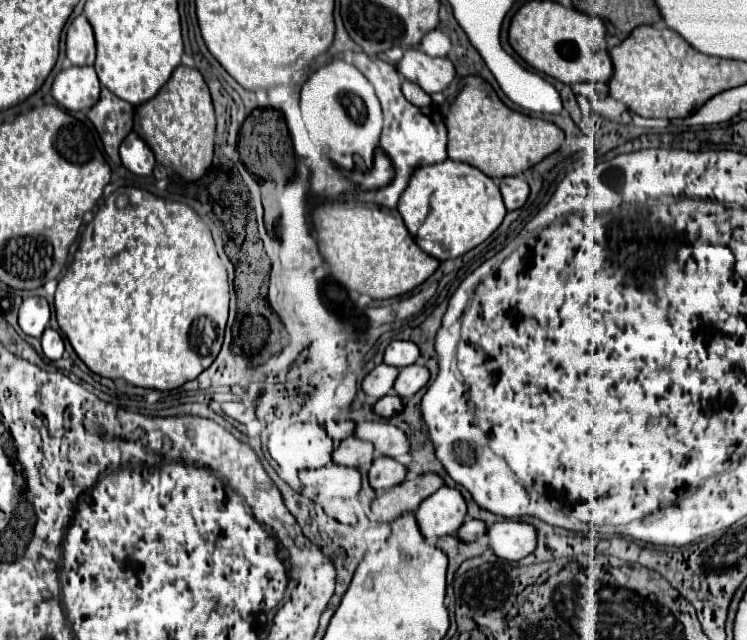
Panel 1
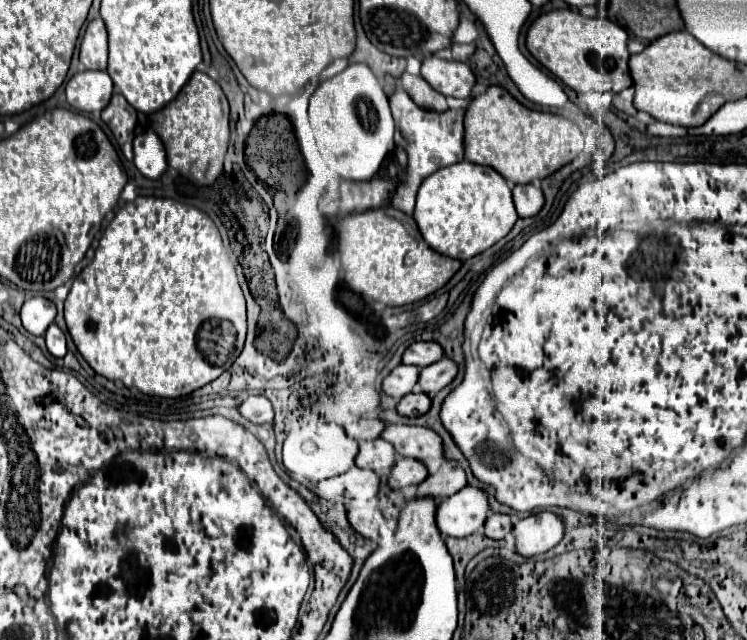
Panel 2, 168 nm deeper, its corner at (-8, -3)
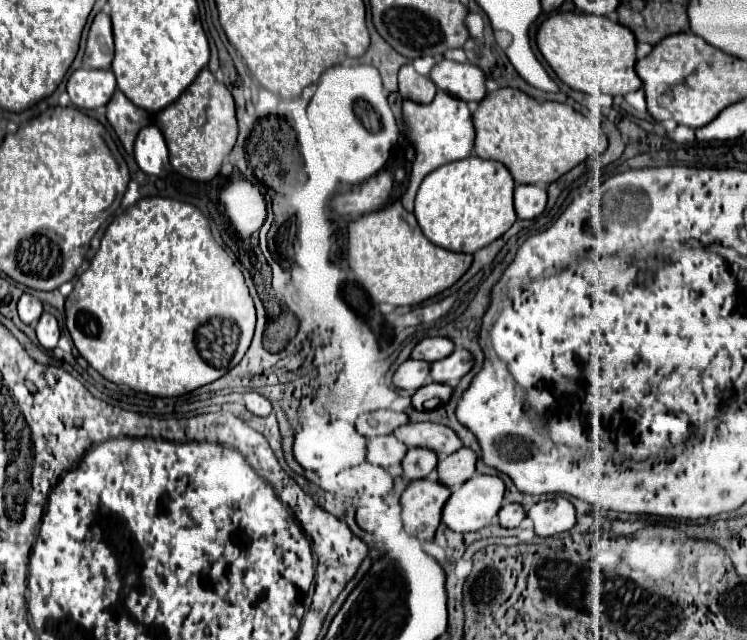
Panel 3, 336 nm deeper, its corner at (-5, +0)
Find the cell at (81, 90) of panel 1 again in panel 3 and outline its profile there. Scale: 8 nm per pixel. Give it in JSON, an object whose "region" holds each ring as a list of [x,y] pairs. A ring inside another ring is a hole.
{"region":[[[79,68],[67,80],[67,94],[81,110],[95,110],[105,106],[115,92],[115,76],[111,70]]]}

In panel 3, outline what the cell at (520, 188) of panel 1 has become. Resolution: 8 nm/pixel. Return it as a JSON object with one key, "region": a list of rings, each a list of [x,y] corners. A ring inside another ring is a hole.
{"region":[[[517,186],[515,188],[515,212],[521,220],[529,220],[539,216],[547,204],[545,186]]]}

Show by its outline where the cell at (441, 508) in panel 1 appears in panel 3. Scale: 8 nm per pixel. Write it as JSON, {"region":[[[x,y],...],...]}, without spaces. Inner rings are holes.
{"region":[[[475,474],[459,488],[453,488],[449,500],[443,506],[441,520],[447,528],[451,528],[455,532],[475,532],[495,520],[495,516],[501,508],[501,502],[503,502],[503,492],[505,492],[505,484],[499,476]]]}

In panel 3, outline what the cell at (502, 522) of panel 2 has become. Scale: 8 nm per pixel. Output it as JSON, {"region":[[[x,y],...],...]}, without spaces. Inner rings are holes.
{"region":[[[503,504],[499,514],[497,514],[497,522],[503,528],[517,528],[525,518],[525,510],[521,504]]]}

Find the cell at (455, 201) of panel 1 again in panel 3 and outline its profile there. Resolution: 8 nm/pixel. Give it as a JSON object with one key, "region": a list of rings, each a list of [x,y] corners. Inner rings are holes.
{"region":[[[471,154],[469,158],[449,162],[431,174],[425,176],[425,180],[419,186],[417,198],[415,198],[415,218],[423,230],[423,234],[437,246],[447,248],[451,252],[465,252],[473,254],[479,248],[491,244],[499,236],[503,236],[513,222],[517,220],[517,214],[513,210],[513,188],[515,182],[509,174],[509,170],[495,160],[481,160],[479,156]]]}

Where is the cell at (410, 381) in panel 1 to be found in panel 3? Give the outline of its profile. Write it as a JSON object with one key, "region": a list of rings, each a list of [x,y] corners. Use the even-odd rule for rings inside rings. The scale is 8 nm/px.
{"region":[[[455,348],[453,354],[431,364],[429,378],[445,386],[457,386],[457,382],[471,370],[471,366],[473,366],[471,354],[465,348]]]}

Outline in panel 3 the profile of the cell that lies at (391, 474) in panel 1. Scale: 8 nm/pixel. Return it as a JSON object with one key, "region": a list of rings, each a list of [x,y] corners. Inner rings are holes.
{"region":[[[409,448],[403,458],[403,478],[405,482],[427,478],[437,466],[437,454],[425,448]]]}

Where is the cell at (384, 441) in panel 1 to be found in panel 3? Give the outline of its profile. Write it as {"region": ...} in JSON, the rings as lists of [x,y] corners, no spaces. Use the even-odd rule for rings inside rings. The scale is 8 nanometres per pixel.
{"region":[[[407,422],[407,426],[399,426],[399,430],[393,432],[407,448],[431,448],[439,458],[447,458],[455,450],[461,448],[461,440],[457,434],[443,426],[433,422]]]}

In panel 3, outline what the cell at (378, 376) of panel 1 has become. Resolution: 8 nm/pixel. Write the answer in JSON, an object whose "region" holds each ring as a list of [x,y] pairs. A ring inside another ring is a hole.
{"region":[[[405,360],[393,374],[393,386],[401,390],[417,390],[421,388],[427,378],[429,378],[431,364],[429,362],[419,362],[419,360]]]}

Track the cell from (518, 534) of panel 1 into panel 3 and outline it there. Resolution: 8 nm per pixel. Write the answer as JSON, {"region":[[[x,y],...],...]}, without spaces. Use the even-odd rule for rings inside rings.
{"region":[[[551,498],[537,502],[527,518],[533,522],[533,530],[537,536],[547,538],[561,532],[567,532],[575,526],[575,508],[567,498]]]}

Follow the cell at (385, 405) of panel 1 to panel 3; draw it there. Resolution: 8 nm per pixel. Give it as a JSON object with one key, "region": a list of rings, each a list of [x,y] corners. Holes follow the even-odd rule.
{"region":[[[433,382],[433,384],[421,386],[421,388],[413,394],[411,402],[413,402],[413,408],[415,408],[415,410],[423,410],[423,402],[425,402],[425,400],[437,398],[437,400],[441,400],[441,402],[447,402],[449,396],[451,396],[451,388],[449,388],[449,386],[443,386],[443,384],[435,384],[435,382]]]}

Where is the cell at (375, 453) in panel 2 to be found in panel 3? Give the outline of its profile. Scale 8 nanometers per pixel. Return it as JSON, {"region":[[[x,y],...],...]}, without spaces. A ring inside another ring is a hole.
{"region":[[[389,434],[389,436],[375,436],[375,438],[367,440],[365,460],[369,464],[387,468],[387,466],[393,466],[393,464],[401,464],[405,452],[407,452],[407,446],[401,444],[393,434]]]}

